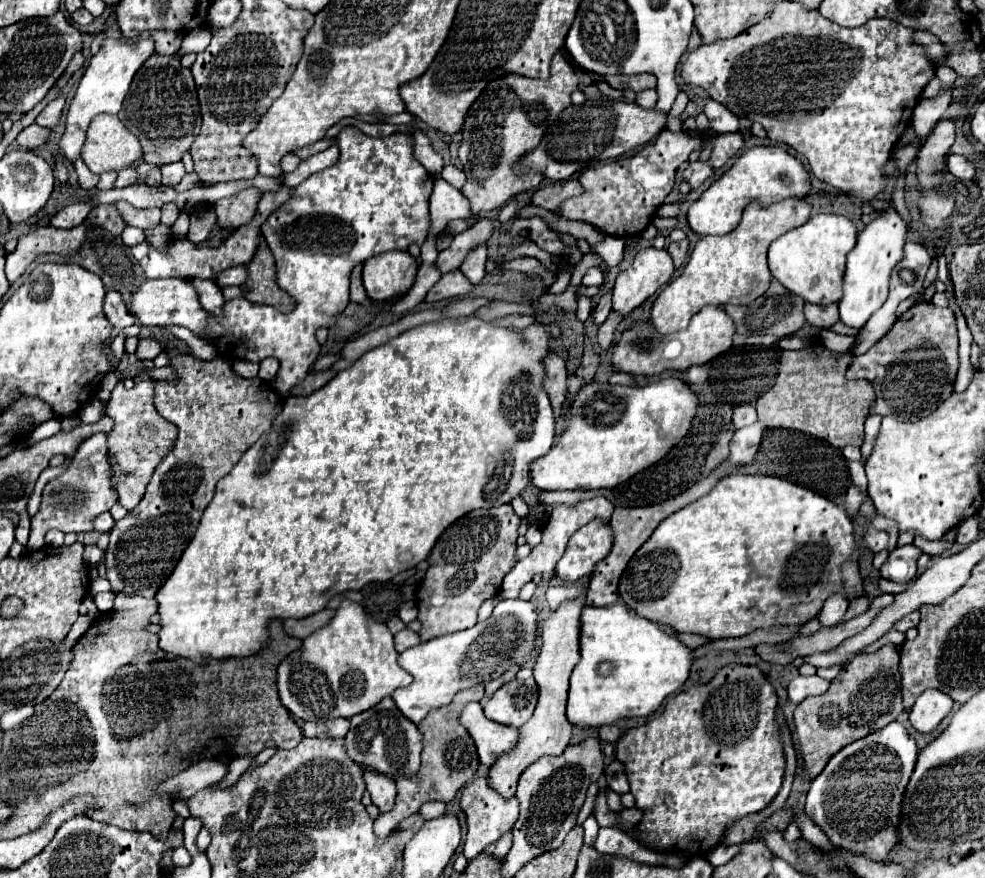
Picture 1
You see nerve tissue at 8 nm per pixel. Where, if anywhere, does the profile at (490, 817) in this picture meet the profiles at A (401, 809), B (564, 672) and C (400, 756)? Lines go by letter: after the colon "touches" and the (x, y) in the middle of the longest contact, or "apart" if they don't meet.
A: touches (466, 784)
B: touches (498, 791)
C: apart

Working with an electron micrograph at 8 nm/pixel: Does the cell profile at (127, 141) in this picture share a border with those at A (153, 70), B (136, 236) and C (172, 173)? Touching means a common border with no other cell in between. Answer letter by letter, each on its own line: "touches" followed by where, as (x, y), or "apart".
A: touches (132, 133)
B: apart
C: apart

